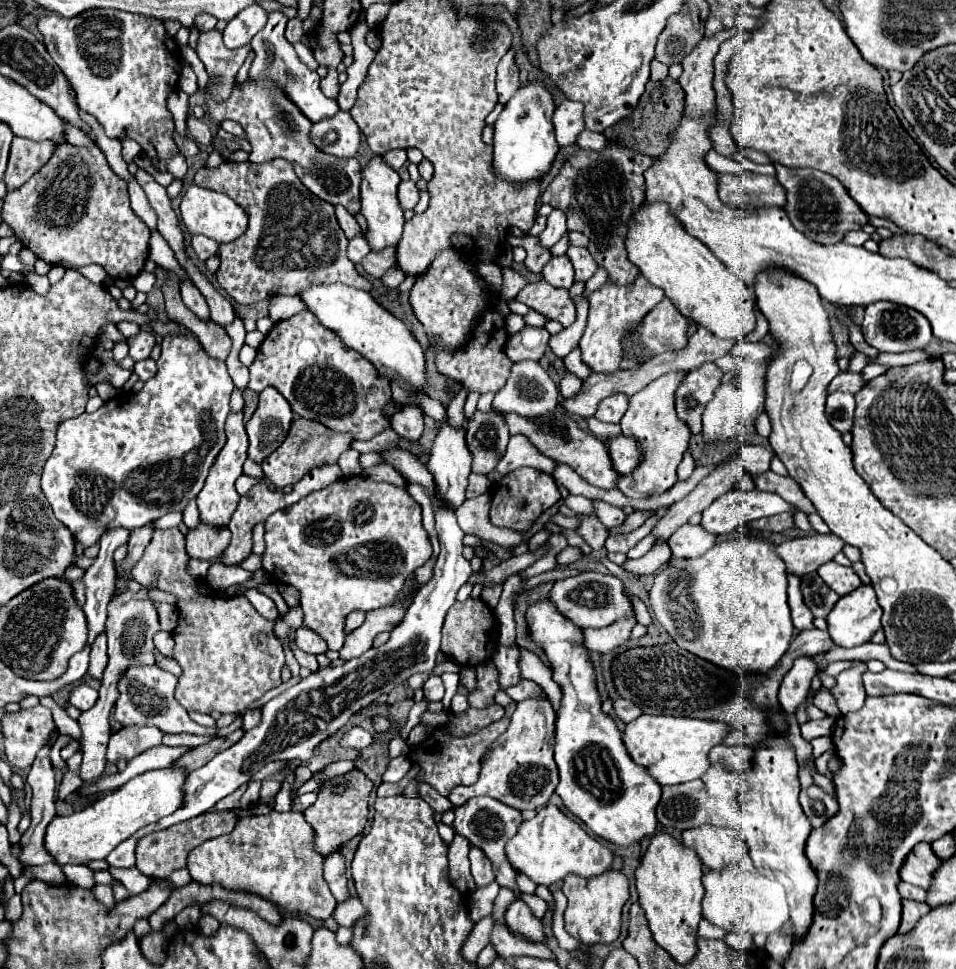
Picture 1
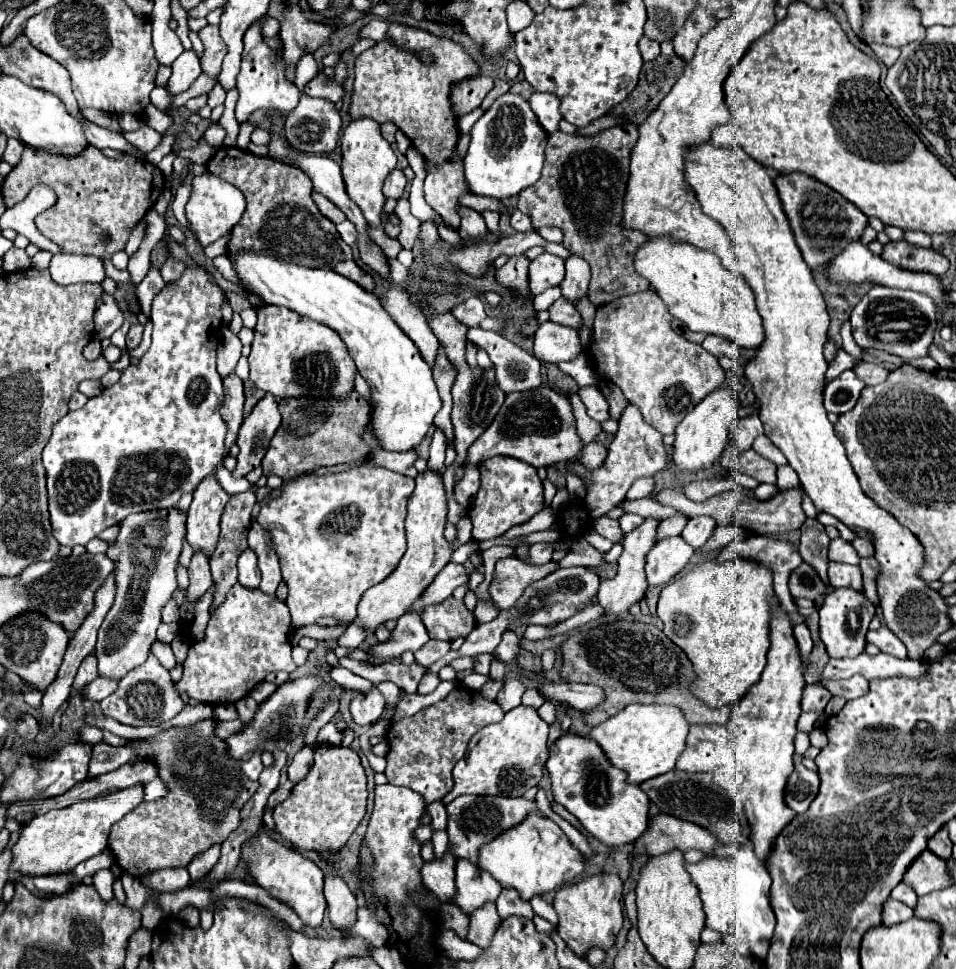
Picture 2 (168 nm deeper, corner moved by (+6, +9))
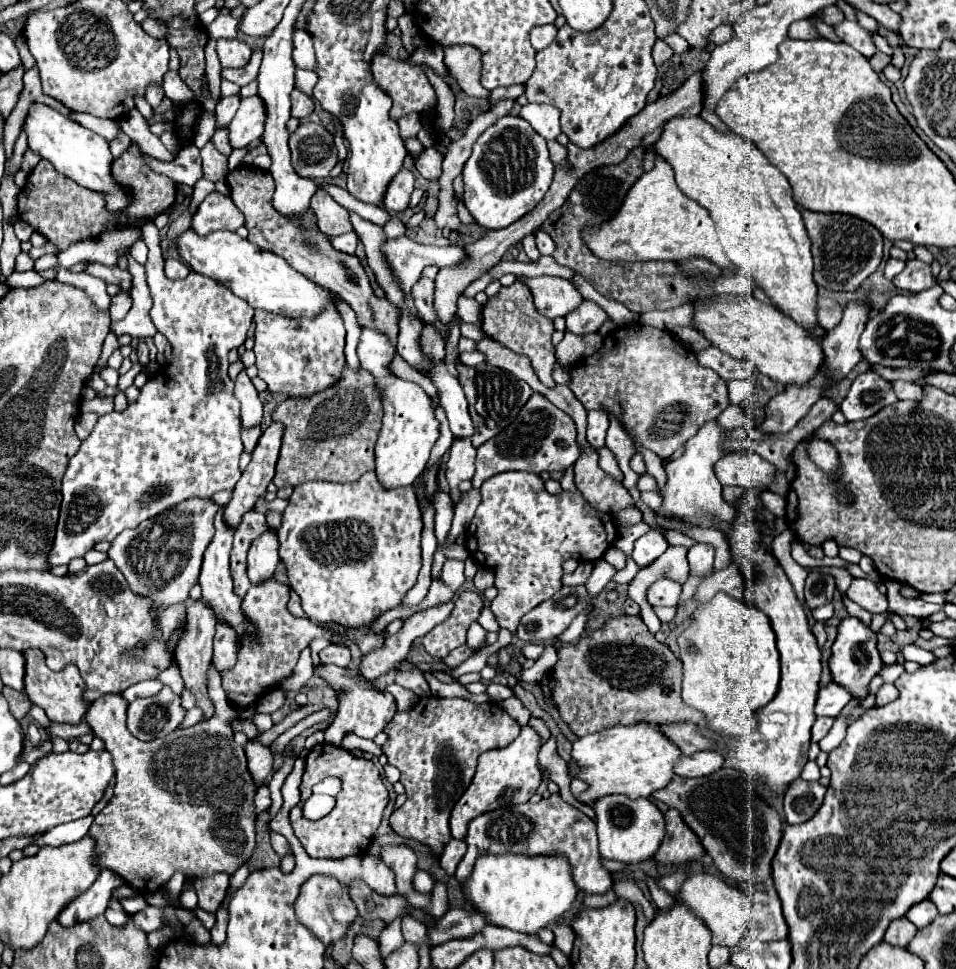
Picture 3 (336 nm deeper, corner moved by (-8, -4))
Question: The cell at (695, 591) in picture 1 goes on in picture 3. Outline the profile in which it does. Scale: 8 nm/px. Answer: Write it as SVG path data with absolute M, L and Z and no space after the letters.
M726 593L698 607L692 625L678 637L684 669L682 699L700 711L720 737L740 737L758 725L756 711L774 699L780 681L780 653L770 619Z

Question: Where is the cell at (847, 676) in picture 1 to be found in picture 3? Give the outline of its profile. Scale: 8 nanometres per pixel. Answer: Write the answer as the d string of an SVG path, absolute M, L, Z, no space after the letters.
M884 683L876 693L876 705L888 705L894 699L898 699L898 689L894 683Z

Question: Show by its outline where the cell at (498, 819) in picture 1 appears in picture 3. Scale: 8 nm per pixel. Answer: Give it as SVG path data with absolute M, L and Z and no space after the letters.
M552 793L548 799L542 799L536 805L524 803L514 805L512 809L498 809L476 817L474 821L470 821L466 845L468 853L464 855L456 871L458 881L466 881L474 867L474 861L488 853L526 853L528 857L558 853L568 859L572 879L578 891L584 891L588 895L604 895L612 887L612 875L604 869L600 861L596 823L582 811L578 811L574 805L566 803L560 793Z

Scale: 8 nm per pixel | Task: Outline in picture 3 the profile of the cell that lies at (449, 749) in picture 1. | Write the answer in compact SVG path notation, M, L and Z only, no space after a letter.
M420 697L408 711L396 711L384 727L388 741L382 745L388 763L400 771L400 783L406 787L406 803L390 815L394 833L430 847L440 857L442 847L452 839L448 819L454 803L466 791L474 777L476 759L490 749L512 743L520 727L498 703L474 703L462 697Z

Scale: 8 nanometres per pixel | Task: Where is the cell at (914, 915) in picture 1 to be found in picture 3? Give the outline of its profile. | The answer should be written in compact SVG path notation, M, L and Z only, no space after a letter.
M902 917L902 919L896 919L890 923L890 927L884 935L884 941L894 947L906 947L910 943L910 939L916 935L916 931L918 929L906 917Z

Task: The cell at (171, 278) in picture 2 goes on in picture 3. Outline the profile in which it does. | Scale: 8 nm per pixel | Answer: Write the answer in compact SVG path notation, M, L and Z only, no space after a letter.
M168 257L164 261L164 273L168 279L184 279L190 273L190 269L186 269L186 265L182 261Z

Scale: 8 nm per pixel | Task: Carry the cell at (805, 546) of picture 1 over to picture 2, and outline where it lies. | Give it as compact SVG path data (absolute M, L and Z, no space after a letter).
M750 536L748 540L730 542L718 556L720 560L740 560L750 558L770 566L774 574L774 592L788 614L798 614L794 598L788 590L788 578L794 568L802 564L798 546L790 540L776 540L772 536Z

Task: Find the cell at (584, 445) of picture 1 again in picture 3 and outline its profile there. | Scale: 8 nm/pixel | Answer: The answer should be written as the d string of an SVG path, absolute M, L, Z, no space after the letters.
M532 393L518 417L506 429L502 429L494 439L482 443L482 447L476 451L476 473L472 479L474 489L480 489L486 479L504 471L564 471L566 467L574 465L580 455L576 445L576 425L572 417L538 393Z

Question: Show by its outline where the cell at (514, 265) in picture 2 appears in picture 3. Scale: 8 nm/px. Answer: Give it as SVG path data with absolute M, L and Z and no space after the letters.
M516 281L510 287L502 287L494 299L488 299L482 305L482 331L490 339L494 339L500 345L512 349L514 353L528 357L536 377L544 385L548 385L548 387L556 385L550 377L550 373L554 369L554 347L552 347L552 341L550 341L552 333L554 333L554 327L552 327L550 319L538 315L536 307L534 307L534 301L532 301L532 293L524 283Z

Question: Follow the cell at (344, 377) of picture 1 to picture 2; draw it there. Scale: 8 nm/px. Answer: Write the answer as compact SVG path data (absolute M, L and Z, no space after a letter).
M262 306L258 312L258 324L254 328L254 342L252 352L248 356L250 362L250 380L264 392L274 394L276 398L348 398L354 390L354 376L358 374L342 338L330 330L328 326L322 326L310 318L304 318L296 314L294 310L280 308L280 306Z

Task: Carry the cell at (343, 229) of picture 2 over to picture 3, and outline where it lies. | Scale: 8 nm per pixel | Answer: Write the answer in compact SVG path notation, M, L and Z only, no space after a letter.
M352 231L352 233L346 233L346 235L330 237L330 245L332 245L336 251L354 255L354 251L356 251L356 233Z

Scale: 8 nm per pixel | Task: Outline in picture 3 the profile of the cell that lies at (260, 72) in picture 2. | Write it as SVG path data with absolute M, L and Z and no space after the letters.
M258 95L240 101L240 109L228 125L228 141L232 149L246 149L250 141L260 139L264 131L264 103Z

